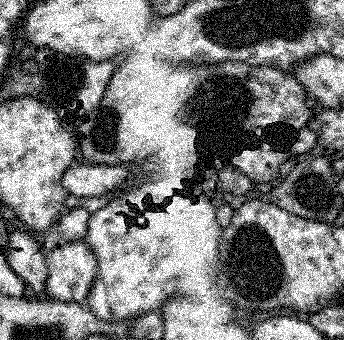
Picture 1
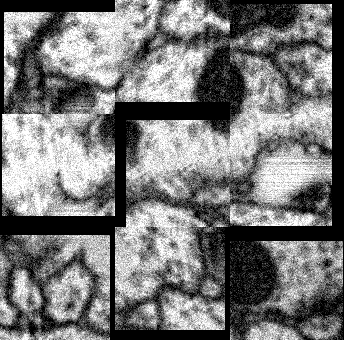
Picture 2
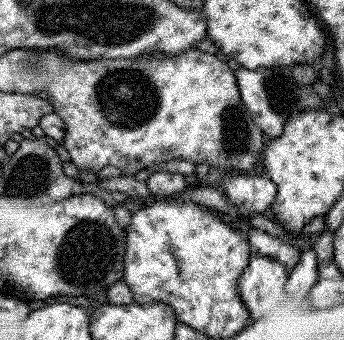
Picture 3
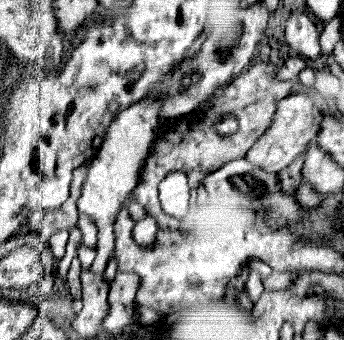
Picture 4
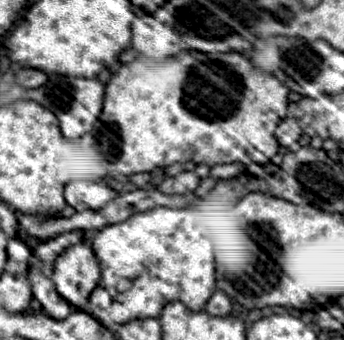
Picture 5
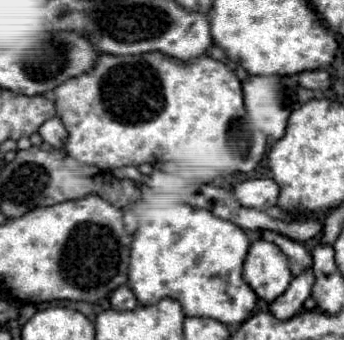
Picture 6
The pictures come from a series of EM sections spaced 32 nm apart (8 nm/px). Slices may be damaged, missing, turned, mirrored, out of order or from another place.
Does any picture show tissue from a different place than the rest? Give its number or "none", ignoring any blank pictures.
4

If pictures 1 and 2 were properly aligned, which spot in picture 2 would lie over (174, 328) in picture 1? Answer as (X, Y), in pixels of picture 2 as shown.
(171, 316)

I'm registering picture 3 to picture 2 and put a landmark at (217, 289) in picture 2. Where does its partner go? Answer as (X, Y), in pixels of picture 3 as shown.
(112, 294)

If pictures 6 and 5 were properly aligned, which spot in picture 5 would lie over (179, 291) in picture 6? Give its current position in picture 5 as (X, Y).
(164, 293)

